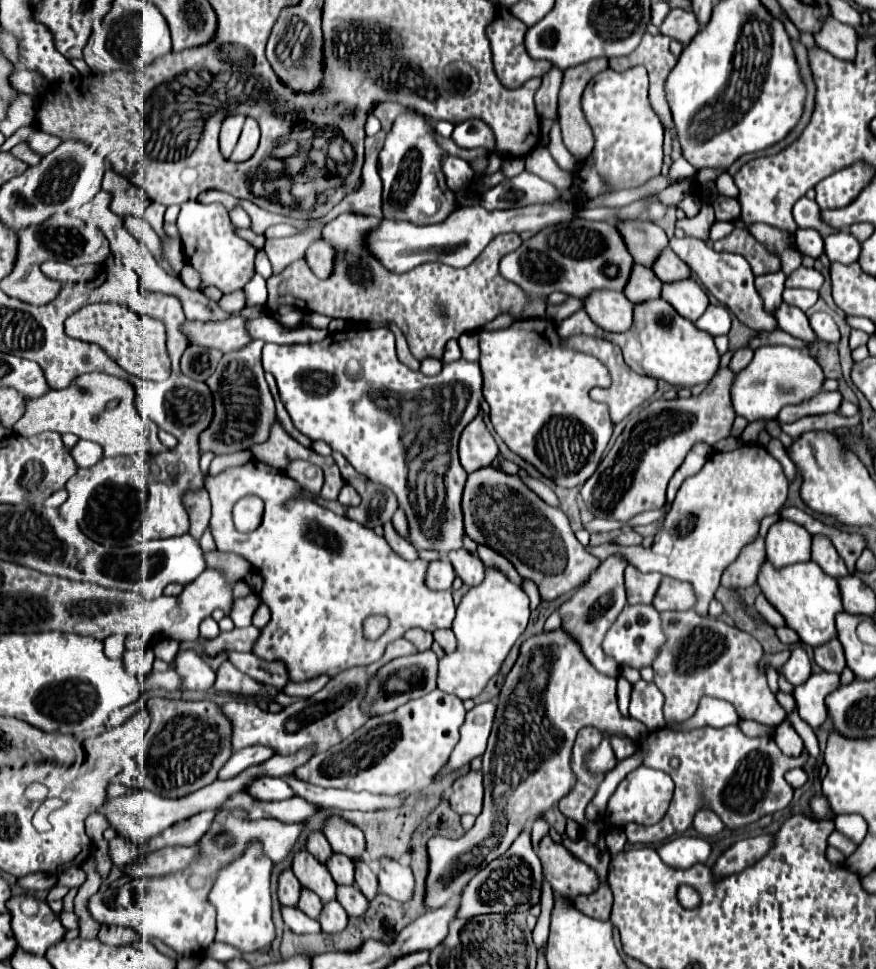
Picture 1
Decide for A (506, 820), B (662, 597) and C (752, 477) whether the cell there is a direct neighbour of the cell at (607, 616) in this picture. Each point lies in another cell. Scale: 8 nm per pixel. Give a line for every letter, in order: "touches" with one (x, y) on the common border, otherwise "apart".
A: touches (585, 654)
B: apart
C: touches (615, 555)

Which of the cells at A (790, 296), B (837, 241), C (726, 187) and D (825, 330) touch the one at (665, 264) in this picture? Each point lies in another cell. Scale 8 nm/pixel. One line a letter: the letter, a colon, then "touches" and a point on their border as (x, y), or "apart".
A: apart
B: apart
C: apart
D: apart

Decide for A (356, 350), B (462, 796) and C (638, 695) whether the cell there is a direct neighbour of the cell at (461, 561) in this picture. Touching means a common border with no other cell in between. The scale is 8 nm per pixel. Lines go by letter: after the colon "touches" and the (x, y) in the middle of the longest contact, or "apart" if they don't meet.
A: touches (453, 549)
B: apart
C: apart

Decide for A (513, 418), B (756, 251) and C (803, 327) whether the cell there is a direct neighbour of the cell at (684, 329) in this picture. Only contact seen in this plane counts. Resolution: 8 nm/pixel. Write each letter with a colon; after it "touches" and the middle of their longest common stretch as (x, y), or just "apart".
A: touches (557, 331)
B: apart
C: apart

